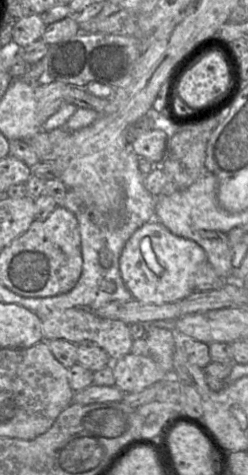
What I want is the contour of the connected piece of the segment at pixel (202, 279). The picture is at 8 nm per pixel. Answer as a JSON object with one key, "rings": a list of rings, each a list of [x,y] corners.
{"rings":[[[156,220],[142,225],[127,241],[120,257],[120,272],[133,299],[147,304],[175,302],[194,292],[219,289],[230,282],[217,275],[198,243],[174,235]]]}

